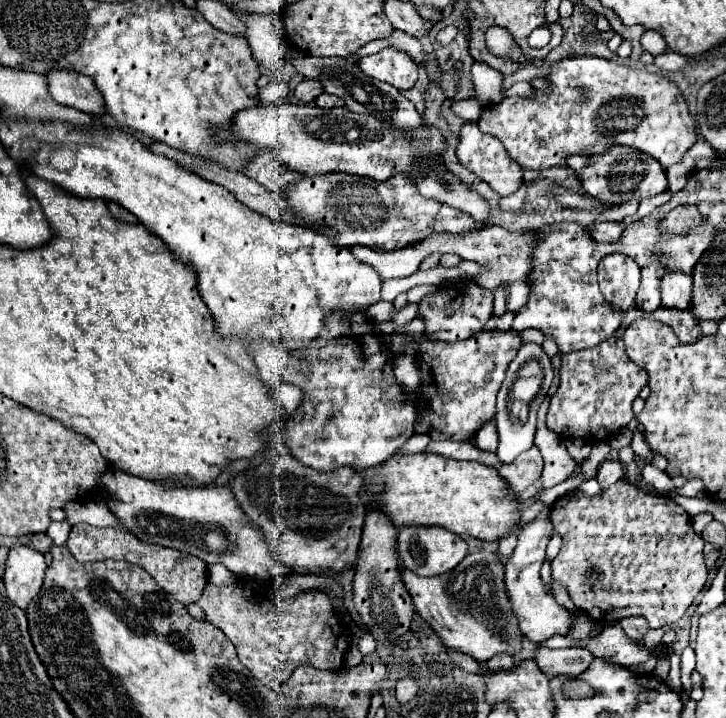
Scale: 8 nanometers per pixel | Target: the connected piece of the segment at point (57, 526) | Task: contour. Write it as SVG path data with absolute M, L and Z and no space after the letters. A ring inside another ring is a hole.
M63 521L63 523L51 523L49 529L47 529L47 533L49 533L49 537L53 539L55 545L65 545L69 531L71 531L71 525L67 521Z

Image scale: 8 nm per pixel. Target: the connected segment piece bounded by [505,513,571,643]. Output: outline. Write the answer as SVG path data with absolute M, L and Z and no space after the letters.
M549 513L539 515L523 531L519 531L517 547L505 563L505 587L507 587L509 603L513 607L513 613L517 615L521 633L527 635L527 639L531 639L533 643L543 643L547 637L551 637L555 633L565 635L569 631L569 623L571 623L569 613L555 601L553 595L545 593L545 587L543 587L541 575L539 575L551 531L553 531L553 525L549 519Z

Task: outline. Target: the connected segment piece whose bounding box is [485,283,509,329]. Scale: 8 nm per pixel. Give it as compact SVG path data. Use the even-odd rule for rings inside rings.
M501 283L501 285L495 287L495 309L493 309L493 317L489 319L489 323L485 325L485 329L495 329L499 317L507 311L507 297L509 297L507 285L509 283Z

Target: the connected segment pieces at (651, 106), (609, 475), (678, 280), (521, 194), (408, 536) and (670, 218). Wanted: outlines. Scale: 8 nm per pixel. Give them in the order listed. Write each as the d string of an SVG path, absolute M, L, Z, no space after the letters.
M569 57L551 67L547 81L551 83L549 93L535 91L533 97L505 97L501 103L485 107L479 119L479 129L497 137L505 151L523 169L539 171L549 167L567 167L569 155L601 155L615 145L633 147L653 155L663 167L669 167L679 163L681 155L695 143L695 125L689 117L681 91L675 83L659 73L623 67L615 61L599 57Z
M607 459L599 465L599 471L597 471L597 481L599 485L605 489L605 487L611 487L613 483L617 483L619 479L623 477L623 467L619 461L613 461L613 459Z
M669 271L661 277L663 307L687 309L691 305L691 277L679 271Z
M521 185L519 191L515 191L515 193L509 195L509 197L503 197L499 205L501 205L501 209L507 209L507 211L527 213L527 211L525 211L525 187Z
M403 527L399 531L397 549L399 549L399 557L405 563L405 567L423 577L435 577L435 575L447 573L453 567L457 567L467 555L467 543L459 535L447 529L441 529L441 527L423 527L413 533L411 533L411 527Z
M693 205L677 207L669 215L665 215L665 219L661 219L657 227L661 227L661 231L681 235L685 231L693 231L693 227L701 227L701 213Z

